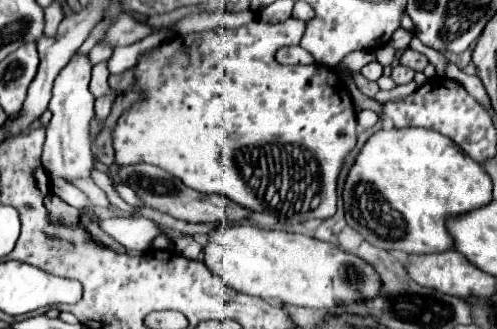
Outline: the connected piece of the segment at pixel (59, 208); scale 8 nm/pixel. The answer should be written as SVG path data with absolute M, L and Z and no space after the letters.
M51 192L45 196L45 208L49 210L49 214L51 214L53 220L61 220L61 222L67 222L71 226L81 224L79 210L73 208L73 206L69 206L69 204L65 204L59 196L55 196Z

